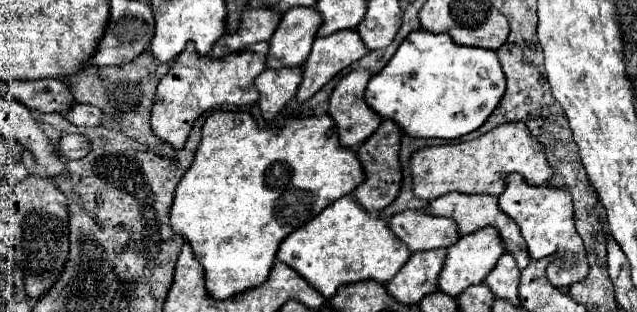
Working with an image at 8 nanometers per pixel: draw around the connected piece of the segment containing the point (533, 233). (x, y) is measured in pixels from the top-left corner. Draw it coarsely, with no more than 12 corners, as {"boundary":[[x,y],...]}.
{"boundary":[[507,177],[499,207],[521,227],[531,259],[569,287],[589,273],[565,189]]}

